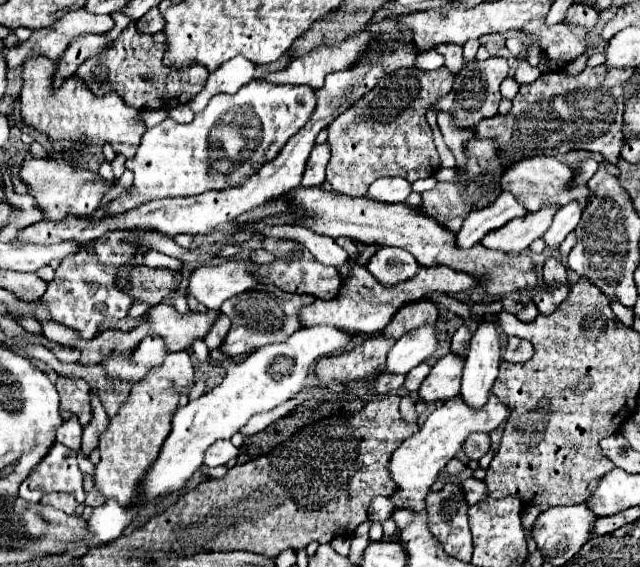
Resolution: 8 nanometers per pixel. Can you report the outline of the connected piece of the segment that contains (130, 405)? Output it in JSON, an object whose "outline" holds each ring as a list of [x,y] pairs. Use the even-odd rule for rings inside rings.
{"outline":[[[186,351],[168,353],[164,363],[146,373],[132,385],[128,399],[120,405],[118,413],[110,419],[106,431],[100,435],[100,463],[94,469],[96,489],[104,497],[114,497],[122,505],[136,501],[136,485],[158,457],[164,439],[172,429],[172,415],[178,407],[188,403],[188,391],[194,385],[194,369]]]}

